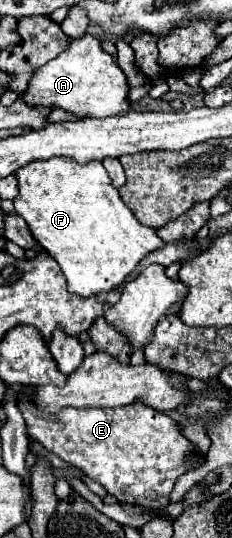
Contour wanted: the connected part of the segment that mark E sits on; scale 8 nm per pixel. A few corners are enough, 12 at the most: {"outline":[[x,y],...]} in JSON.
{"outline":[[150,406],[42,414],[28,434],[120,504],[158,512],[200,462]]}

